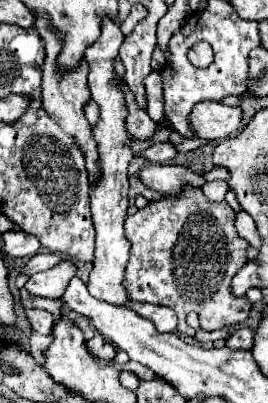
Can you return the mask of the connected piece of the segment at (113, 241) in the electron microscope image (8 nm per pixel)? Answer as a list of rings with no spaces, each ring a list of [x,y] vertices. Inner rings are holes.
[[[105,17],[101,21],[101,37],[93,45],[89,45],[89,49],[85,49],[85,59],[89,63],[91,99],[101,109],[99,123],[93,127],[93,137],[97,141],[97,153],[99,153],[99,159],[97,159],[99,179],[91,185],[89,199],[91,199],[91,213],[93,213],[97,239],[95,239],[95,257],[93,257],[93,269],[89,273],[87,289],[93,297],[101,301],[109,301],[113,305],[123,305],[127,301],[125,289],[121,285],[121,277],[125,273],[125,261],[129,259],[129,241],[125,239],[123,221],[125,221],[125,213],[129,207],[127,167],[129,167],[129,161],[133,159],[133,151],[129,145],[131,137],[125,127],[127,105],[125,105],[125,95],[121,89],[123,81],[115,73],[115,59],[117,59],[121,43],[123,43],[123,33],[119,25]]]

